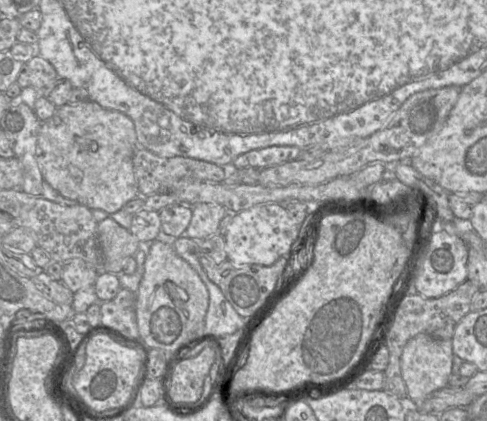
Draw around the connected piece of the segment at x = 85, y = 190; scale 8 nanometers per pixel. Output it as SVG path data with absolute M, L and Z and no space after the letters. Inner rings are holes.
M93 101L65 104L41 123L36 158L45 182L90 210L115 213L139 195L133 170L138 139L132 120Z

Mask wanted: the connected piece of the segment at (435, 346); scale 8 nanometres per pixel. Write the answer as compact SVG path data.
M418 334L407 342L401 355L401 373L407 387L407 397L414 404L421 404L430 394L448 386L453 357L451 340Z

